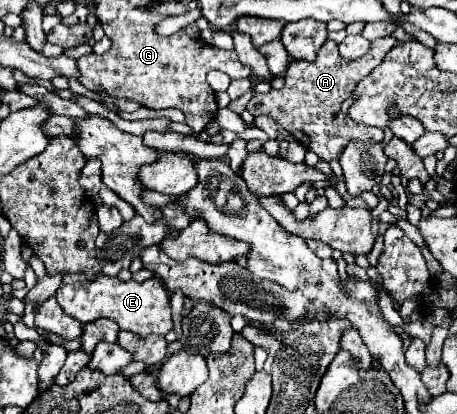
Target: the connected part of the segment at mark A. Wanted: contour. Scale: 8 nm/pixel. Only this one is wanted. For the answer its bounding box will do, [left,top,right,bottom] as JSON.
[247,36,395,162]

